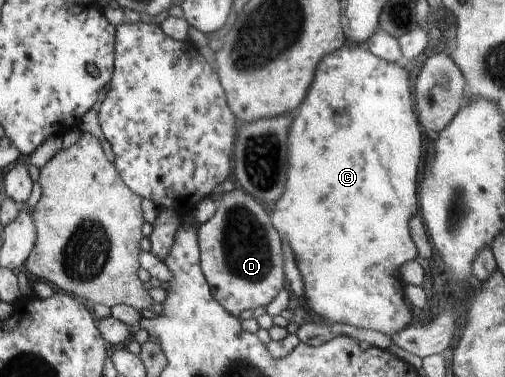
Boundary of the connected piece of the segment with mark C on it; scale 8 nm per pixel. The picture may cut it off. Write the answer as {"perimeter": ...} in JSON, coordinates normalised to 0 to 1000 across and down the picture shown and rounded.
{"perimeter":[[[691,114],[673,125],[669,135],[646,146],[634,172],[626,178],[622,215],[610,236],[606,263],[598,268],[586,310],[578,321],[572,345],[570,379],[570,438],[574,438],[574,507],[558,517],[558,538],[547,538],[543,549],[543,602],[558,613],[558,634],[570,634],[570,645],[582,660],[586,676],[586,708],[590,708],[602,748],[602,782],[596,793],[598,806],[612,825],[620,825],[644,851],[653,857],[677,857],[697,867],[717,867],[741,878],[756,878],[764,889],[780,889],[796,878],[816,836],[808,820],[808,804],[800,793],[800,767],[792,745],[792,703],[804,692],[820,692],[828,666],[808,618],[808,581],[820,576],[828,560],[828,448],[836,427],[836,358],[828,321],[816,294],[816,263],[812,263],[812,204],[808,194],[786,167],[772,167],[729,135],[719,114]]]}

